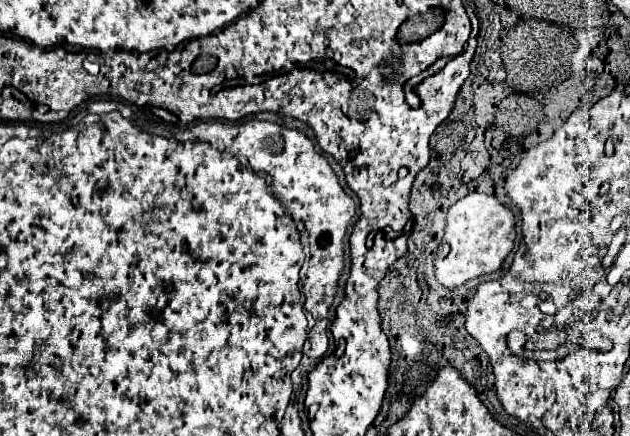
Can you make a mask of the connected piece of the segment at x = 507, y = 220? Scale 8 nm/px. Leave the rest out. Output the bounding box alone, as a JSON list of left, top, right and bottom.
[434,193,516,289]

